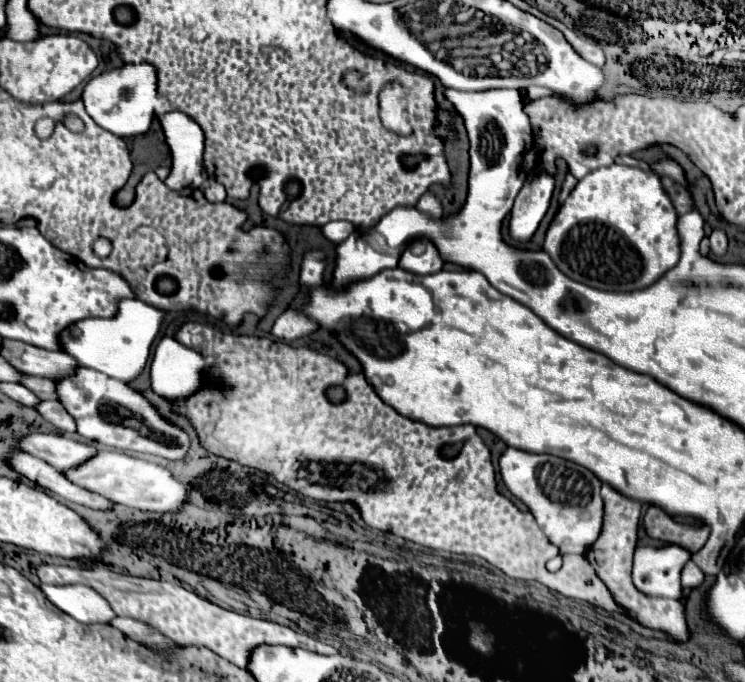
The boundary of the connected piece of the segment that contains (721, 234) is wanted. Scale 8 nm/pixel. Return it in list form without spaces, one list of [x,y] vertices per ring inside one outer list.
[[[714,229],[709,236],[710,252],[714,256],[724,256],[726,248],[728,248],[728,240],[726,240],[726,232],[721,229]]]

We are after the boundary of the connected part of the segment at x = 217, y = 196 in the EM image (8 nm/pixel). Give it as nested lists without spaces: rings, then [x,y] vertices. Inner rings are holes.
[[[206,180],[206,182],[202,184],[202,192],[204,192],[204,196],[206,196],[210,202],[222,202],[222,200],[226,200],[224,186],[222,186],[220,182],[216,182],[216,180]]]

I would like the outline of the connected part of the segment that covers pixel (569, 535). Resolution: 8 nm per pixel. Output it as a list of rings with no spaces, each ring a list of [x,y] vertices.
[[[506,448],[500,458],[500,474],[506,488],[522,500],[534,514],[538,526],[562,552],[584,554],[602,530],[602,482],[584,466],[550,454],[532,454],[518,448]]]

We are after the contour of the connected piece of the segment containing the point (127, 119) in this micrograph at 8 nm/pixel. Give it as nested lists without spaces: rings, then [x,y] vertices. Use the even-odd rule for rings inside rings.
[[[124,64],[114,70],[106,70],[100,76],[94,76],[82,92],[82,102],[90,118],[104,130],[124,138],[138,136],[150,130],[154,118],[154,104],[158,100],[156,92],[156,68],[152,64]]]

